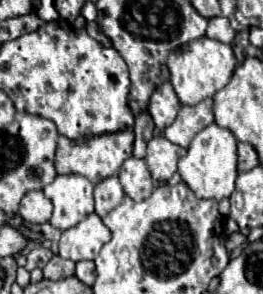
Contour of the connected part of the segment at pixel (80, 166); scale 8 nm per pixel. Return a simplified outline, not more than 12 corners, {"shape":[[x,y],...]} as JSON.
{"shape":[[132,129],[74,141],[60,135],[56,173],[92,183],[116,177]]}

